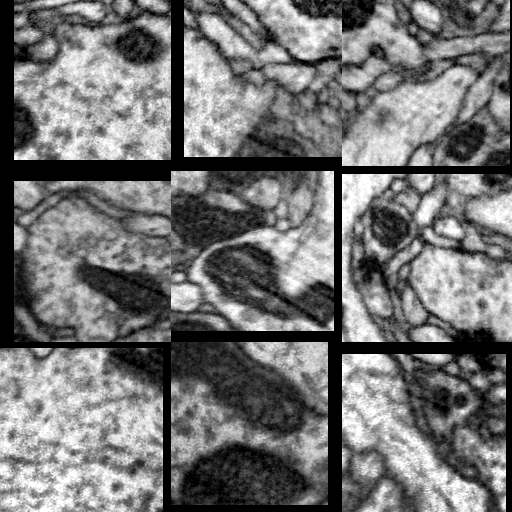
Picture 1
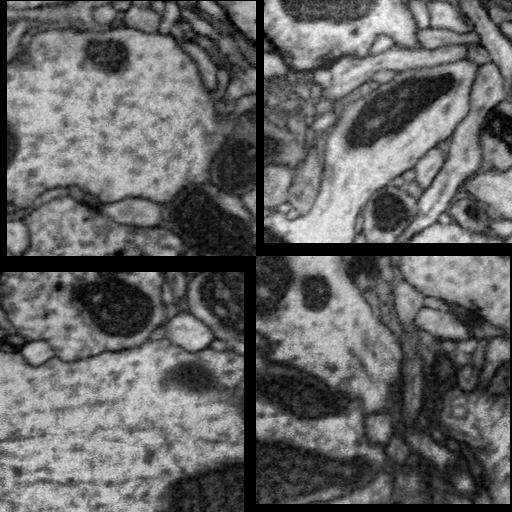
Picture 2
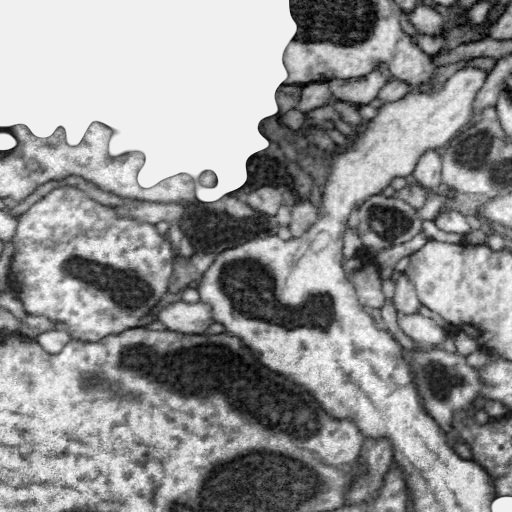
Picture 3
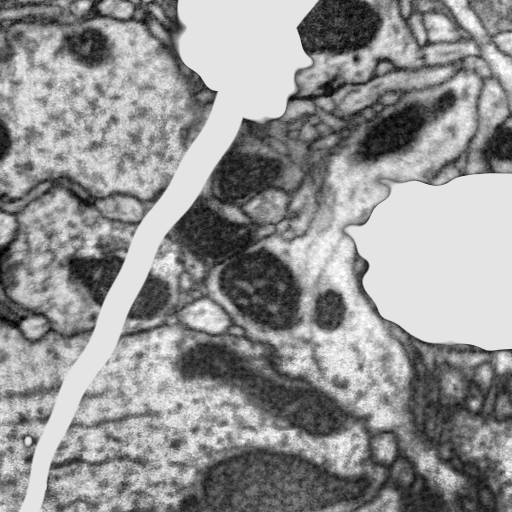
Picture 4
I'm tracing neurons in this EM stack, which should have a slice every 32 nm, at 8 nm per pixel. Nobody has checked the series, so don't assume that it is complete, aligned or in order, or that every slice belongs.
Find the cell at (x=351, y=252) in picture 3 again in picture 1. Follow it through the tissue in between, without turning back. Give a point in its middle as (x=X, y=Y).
(x=358, y=247)

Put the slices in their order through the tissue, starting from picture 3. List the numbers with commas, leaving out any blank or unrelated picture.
3, 1, 4, 2

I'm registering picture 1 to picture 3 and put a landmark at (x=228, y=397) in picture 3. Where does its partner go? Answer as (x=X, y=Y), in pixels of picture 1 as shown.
(x=209, y=386)

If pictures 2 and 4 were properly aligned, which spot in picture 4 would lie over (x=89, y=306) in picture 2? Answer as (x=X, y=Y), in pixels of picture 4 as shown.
(x=88, y=281)

